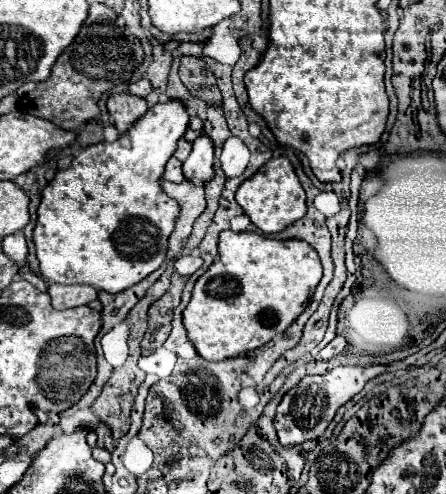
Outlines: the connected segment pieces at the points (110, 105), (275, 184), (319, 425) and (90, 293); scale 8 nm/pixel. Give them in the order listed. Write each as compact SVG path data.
M130 92L112 94L106 100L106 108L108 108L110 116L114 118L114 126L120 130L120 134L124 134L126 128L132 126L134 120L138 120L140 116L144 116L144 112L148 110L146 100L140 98L140 96L130 94Z
M272 158L268 160L254 176L244 180L236 192L236 202L242 206L244 214L252 220L252 224L264 234L282 232L286 226L304 218L306 214L306 194L300 186L298 176L288 158Z
M372 364L372 366L338 366L326 374L316 374L316 376L304 376L294 388L290 388L282 402L276 408L276 418L274 426L278 432L278 438L284 446L296 446L306 440L320 438L326 430L326 426L332 422L336 410L344 406L354 394L358 394L368 380L372 380L378 374L392 372L394 364L384 366L384 364Z
M48 284L48 294L52 296L52 306L56 310L76 308L90 304L98 298L98 292L92 286L62 286L62 284Z

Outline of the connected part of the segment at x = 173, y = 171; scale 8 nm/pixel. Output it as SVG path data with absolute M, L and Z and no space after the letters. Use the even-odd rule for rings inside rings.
M170 158L168 164L166 164L166 172L164 172L164 180L170 180L170 182L182 182L184 176L182 176L182 162L178 158Z

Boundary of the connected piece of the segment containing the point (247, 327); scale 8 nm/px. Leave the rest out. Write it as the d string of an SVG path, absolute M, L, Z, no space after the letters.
M220 232L218 258L214 264L196 280L192 300L182 312L182 324L188 340L196 352L208 362L220 362L244 352L256 350L270 342L276 334L284 332L306 308L312 290L322 278L322 266L318 254L300 240L274 240L256 232Z

